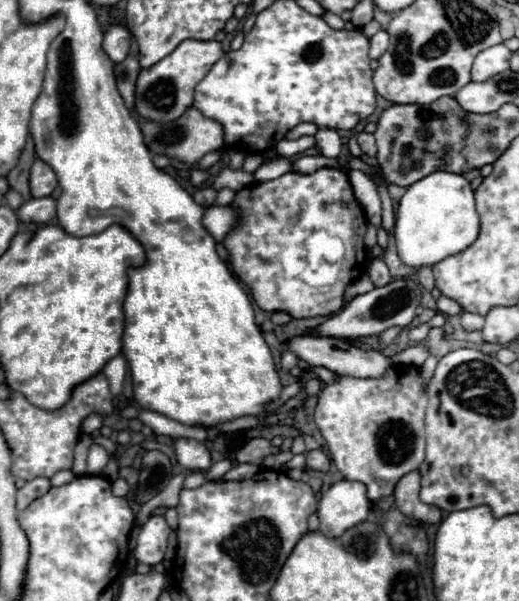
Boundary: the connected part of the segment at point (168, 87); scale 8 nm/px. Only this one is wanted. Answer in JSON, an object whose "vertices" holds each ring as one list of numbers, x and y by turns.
{"vertices":[[185,39,173,53,157,61,149,69,141,69,135,89,135,109,141,117,151,121,175,121,193,103,195,85,209,73,215,61,223,57,223,47,219,41,197,41]]}

